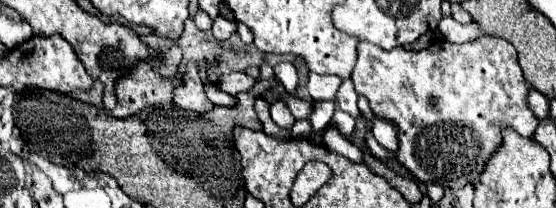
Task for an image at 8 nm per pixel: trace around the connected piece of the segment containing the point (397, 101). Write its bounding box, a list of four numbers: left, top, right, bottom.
[352,35,538,189]

